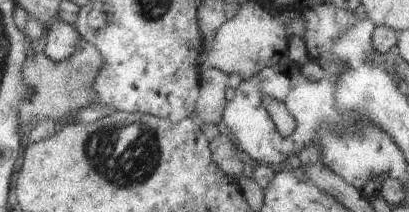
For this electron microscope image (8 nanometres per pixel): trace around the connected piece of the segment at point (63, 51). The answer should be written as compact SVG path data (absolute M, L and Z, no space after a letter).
M61 20L54 22L47 31L45 52L54 62L62 62L74 56L78 42L83 39L75 26Z

